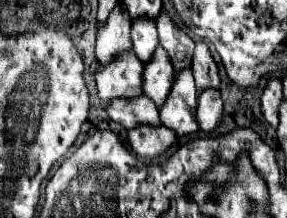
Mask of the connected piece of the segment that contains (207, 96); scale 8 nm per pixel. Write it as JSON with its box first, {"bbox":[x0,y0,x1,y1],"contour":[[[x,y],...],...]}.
{"bbox":[196,90,224,132],"contour":[[[204,90],[198,96],[198,110],[196,110],[196,118],[198,124],[204,132],[214,132],[220,124],[222,124],[222,116],[224,116],[224,106],[222,106],[222,98],[218,90]]]}

